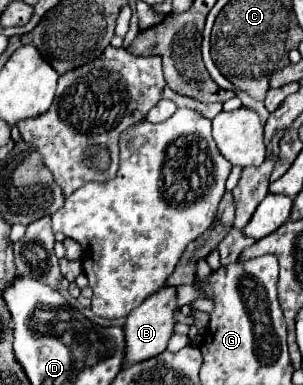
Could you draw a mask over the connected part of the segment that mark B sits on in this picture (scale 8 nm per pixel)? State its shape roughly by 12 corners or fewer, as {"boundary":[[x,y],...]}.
{"boundary":[[161,288],[123,326],[123,368],[161,354],[175,288]]}

